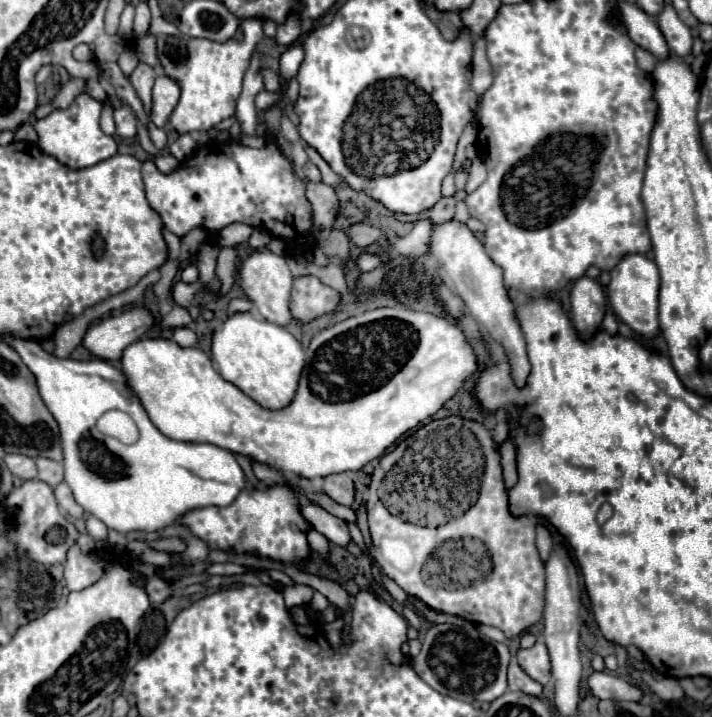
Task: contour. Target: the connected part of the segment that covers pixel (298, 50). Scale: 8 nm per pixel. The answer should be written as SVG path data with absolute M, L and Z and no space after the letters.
M291 45L291 47L287 47L287 51L281 55L281 63L279 63L281 75L285 79L295 77L297 75L297 69L299 69L299 65L303 61L303 57L305 57L303 45Z

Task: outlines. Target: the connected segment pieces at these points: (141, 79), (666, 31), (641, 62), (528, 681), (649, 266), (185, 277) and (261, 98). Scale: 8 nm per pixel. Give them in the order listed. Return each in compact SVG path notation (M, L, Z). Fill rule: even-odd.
M143 65L143 69L135 69L129 75L129 81L131 81L133 89L137 91L137 95L141 97L145 111L149 113L149 109L151 109L151 89L153 89L153 83L155 83L155 71L151 67Z
M665 3L663 11L655 17L655 23L657 27L661 29L669 49L675 53L675 55L689 55L691 53L691 45L693 45L693 37L689 41L689 27L679 19L679 15L675 15L675 9L673 5Z
M637 47L637 65L639 65L643 71L651 73L651 71L653 71L653 67L655 67L655 61L657 61L657 59L655 59L647 49Z
M513 659L511 663L509 663L509 691L523 691L523 693L527 693L527 695L541 695L541 685L537 683L537 681L533 681L519 665L517 665L517 661Z
M631 253L621 257L621 261L609 271L611 283L607 285L607 297L615 311L615 315L627 323L635 333L653 337L659 329L657 309L659 309L659 273L657 265L653 265L651 259L639 253Z
M189 261L189 263L183 265L183 269L181 269L181 281L185 281L185 283L199 281L199 269L197 269L195 261Z
M261 91L261 93L257 95L257 99L255 99L255 105L257 105L259 109L267 109L267 107L271 107L271 105L277 103L277 101L279 101L279 91L277 91L277 93Z

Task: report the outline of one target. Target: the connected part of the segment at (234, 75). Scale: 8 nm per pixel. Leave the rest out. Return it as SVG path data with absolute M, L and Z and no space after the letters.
M169 37L163 47L163 71L181 87L181 97L169 117L169 125L177 133L195 133L233 117L249 59L251 51L237 39L219 43L195 37Z

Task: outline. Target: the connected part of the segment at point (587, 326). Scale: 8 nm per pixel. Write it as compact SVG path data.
M581 277L571 289L571 311L569 317L575 323L581 337L591 337L605 315L605 293L597 279Z

